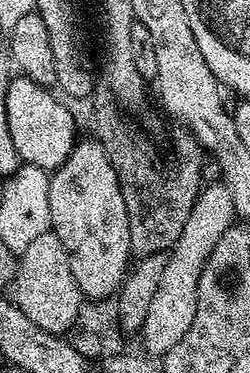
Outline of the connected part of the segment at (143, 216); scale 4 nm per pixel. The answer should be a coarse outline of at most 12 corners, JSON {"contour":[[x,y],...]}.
{"contour":[[93,110],[133,254],[165,254],[201,192],[203,151],[173,138],[173,158],[124,118]]}

